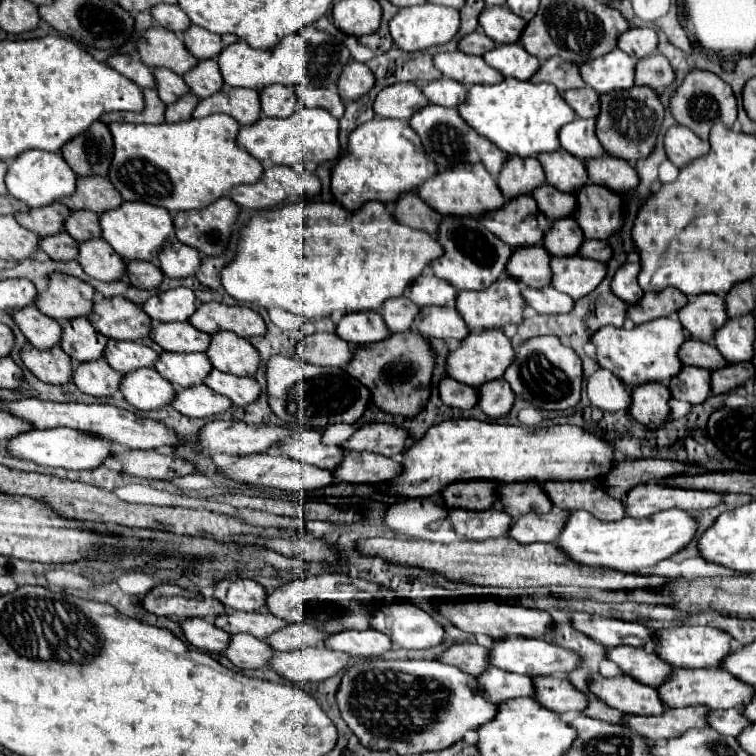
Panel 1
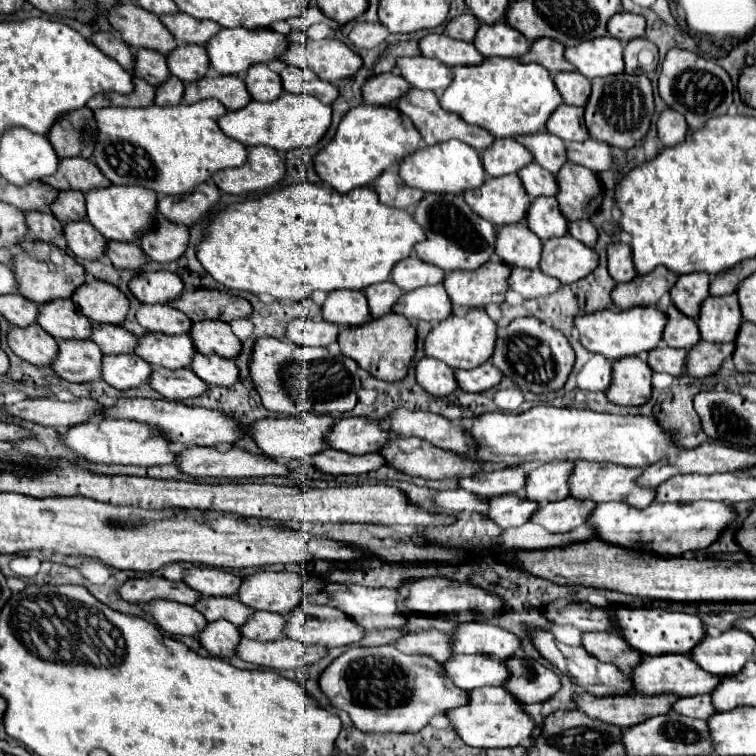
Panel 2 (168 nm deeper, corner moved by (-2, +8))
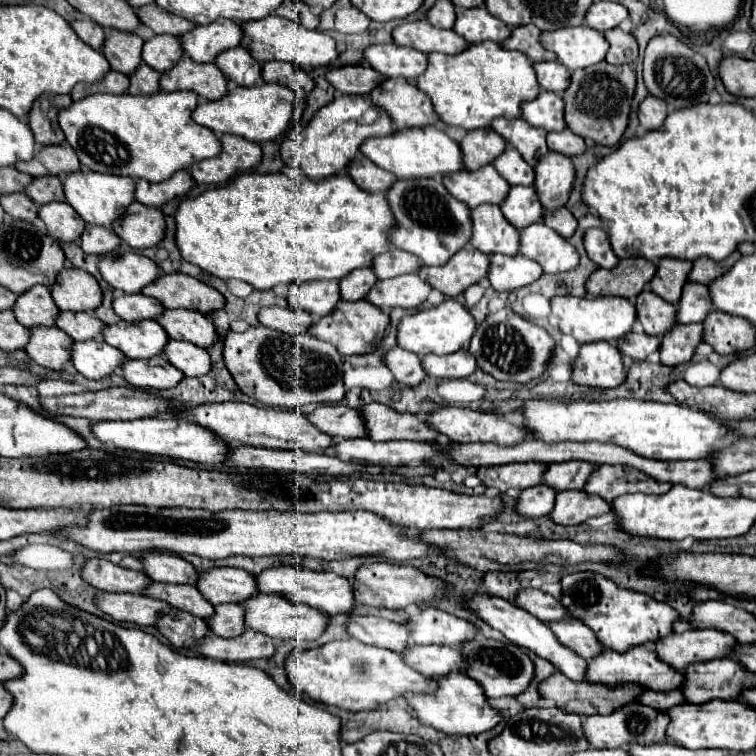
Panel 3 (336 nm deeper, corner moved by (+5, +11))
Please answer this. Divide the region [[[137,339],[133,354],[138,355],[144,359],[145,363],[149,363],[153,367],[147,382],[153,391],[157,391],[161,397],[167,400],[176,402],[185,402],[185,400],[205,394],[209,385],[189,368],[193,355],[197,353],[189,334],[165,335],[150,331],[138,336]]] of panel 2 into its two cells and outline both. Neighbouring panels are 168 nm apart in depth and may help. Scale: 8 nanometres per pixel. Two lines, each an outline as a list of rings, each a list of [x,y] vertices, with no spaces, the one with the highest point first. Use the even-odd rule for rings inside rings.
[[[150,331],[137,339],[133,354],[153,368],[175,370],[189,367],[193,355],[197,353],[189,334],[165,335]]]
[[[189,367],[175,370],[153,368],[147,385],[161,397],[176,402],[185,402],[203,395],[209,386]]]

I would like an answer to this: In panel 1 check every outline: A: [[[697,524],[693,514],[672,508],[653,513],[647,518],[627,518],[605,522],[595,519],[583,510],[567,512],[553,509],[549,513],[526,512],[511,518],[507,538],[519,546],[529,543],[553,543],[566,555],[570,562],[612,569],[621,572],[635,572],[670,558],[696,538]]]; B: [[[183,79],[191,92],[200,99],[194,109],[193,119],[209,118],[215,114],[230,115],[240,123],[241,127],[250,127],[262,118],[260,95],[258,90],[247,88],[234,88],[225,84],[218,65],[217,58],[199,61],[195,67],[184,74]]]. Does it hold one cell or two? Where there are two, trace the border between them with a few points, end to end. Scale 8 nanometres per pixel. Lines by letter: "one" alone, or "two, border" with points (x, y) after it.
A: two, border (568, 512), (562, 527), (554, 542)
B: two, border (225, 84), (215, 94), (200, 99)

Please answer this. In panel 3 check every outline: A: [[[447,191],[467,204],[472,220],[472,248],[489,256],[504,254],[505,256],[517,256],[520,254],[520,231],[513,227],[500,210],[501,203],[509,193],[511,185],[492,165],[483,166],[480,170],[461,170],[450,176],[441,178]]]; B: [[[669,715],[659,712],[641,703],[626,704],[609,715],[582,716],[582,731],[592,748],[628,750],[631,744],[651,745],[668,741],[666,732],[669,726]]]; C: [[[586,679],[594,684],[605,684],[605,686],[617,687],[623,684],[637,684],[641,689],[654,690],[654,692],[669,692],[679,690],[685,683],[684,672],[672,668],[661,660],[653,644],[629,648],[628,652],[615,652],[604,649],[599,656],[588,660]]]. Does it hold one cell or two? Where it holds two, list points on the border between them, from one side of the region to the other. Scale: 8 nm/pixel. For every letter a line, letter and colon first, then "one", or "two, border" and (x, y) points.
A: two, border (499, 207), (496, 204), (483, 203), (471, 209)
B: one
C: one

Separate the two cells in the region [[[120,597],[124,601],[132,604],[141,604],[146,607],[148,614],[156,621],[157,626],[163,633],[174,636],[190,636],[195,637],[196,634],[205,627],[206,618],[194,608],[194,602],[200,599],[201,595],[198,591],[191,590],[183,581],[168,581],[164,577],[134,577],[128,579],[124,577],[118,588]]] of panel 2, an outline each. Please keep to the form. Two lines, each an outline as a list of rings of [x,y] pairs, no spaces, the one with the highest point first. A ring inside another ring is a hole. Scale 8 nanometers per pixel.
[[[124,577],[118,588],[120,597],[132,604],[147,605],[153,599],[175,601],[185,605],[194,605],[201,595],[191,590],[183,581],[168,581],[164,577]]]
[[[153,599],[145,605],[148,614],[163,633],[195,637],[205,627],[206,618],[194,606],[175,601]]]

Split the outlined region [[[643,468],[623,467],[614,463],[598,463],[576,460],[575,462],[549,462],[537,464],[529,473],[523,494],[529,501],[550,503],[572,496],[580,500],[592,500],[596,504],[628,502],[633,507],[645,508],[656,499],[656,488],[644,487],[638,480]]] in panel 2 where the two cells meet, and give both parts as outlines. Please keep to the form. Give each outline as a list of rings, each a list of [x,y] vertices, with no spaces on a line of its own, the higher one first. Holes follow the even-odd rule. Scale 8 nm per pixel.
[[[575,461],[574,472],[569,479],[570,496],[580,500],[592,500],[596,504],[607,502],[628,502],[633,507],[645,508],[656,499],[656,488],[644,487],[638,480],[643,468],[623,467],[614,463]]]
[[[549,462],[537,464],[529,473],[523,494],[529,501],[550,503],[569,497],[569,479],[574,472],[575,462]]]

